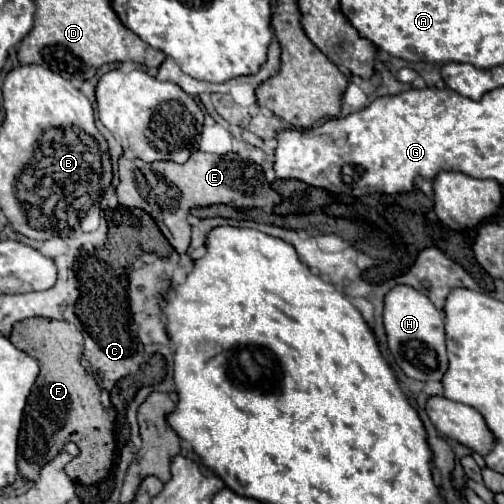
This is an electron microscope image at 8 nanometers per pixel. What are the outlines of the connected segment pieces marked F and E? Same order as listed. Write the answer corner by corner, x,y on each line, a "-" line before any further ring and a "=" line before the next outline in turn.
29,318
29,320
15,324
15,328
11,332
11,342
19,350
23,350
31,358
35,358
39,362
39,368
41,368
37,382
33,386
33,394
31,394
33,400
27,402
27,406
25,406
25,418
23,418
23,426
21,426
21,434
19,434
17,462
19,462
21,476
25,480
35,482
39,478
41,468
47,462
51,462
67,442
75,442
81,448
81,454
79,454
79,458
75,458
73,462
67,464
69,478
73,482
87,484
87,486
103,482
107,478
107,474
111,472
111,466
115,460
115,410
113,410
113,406
103,408
99,382
93,378
91,372
87,372
81,366
83,334
71,322
49,320
49,318
=
195,152
185,164
177,162
155,162
143,164
141,160
119,158
119,186
117,186
119,204
131,208
137,204
145,210
161,228
169,244
185,254
191,242
191,226
187,216
193,208
227,204
233,208
265,208
277,206
281,202
279,194
263,180
263,168
255,162
245,162
237,154
215,156
205,152

